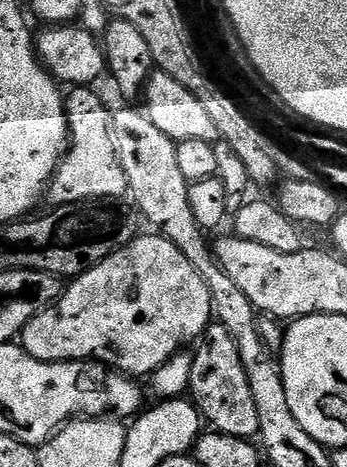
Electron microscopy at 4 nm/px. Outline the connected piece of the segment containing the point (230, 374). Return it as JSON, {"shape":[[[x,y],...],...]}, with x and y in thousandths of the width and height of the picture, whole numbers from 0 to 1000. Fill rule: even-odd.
{"shape":[[[617,687],[597,700],[568,743],[571,752],[556,754],[542,846],[571,874],[571,887],[602,912],[605,906],[617,912],[608,916],[625,929],[729,942],[744,927],[749,893],[738,893],[738,859],[726,852],[726,833],[715,827],[715,805],[703,799],[703,779],[692,775],[692,747],[680,747],[680,730],[669,730],[646,696]]]}

